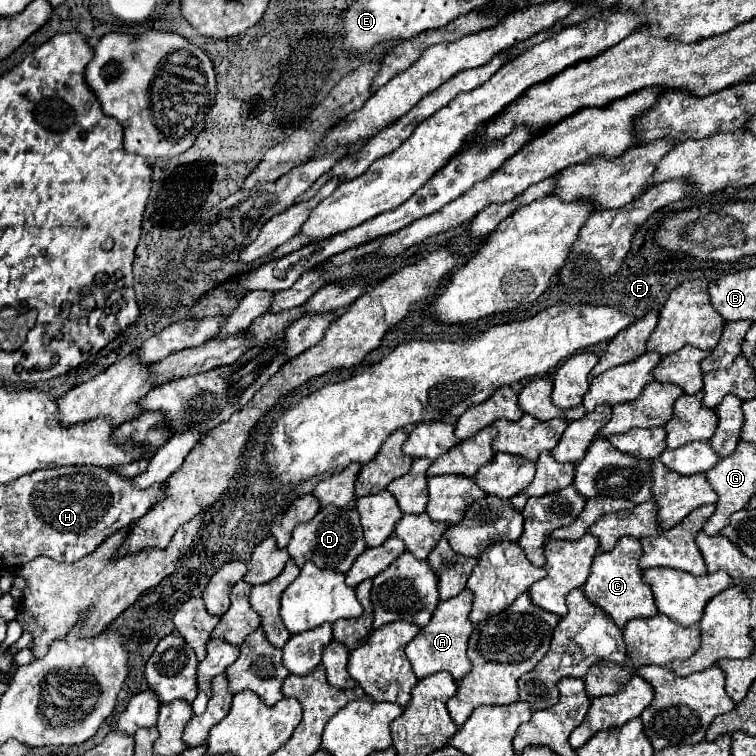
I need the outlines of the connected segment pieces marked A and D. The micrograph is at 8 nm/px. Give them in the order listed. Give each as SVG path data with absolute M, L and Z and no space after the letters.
M463 590L461 594L457 594L455 598L449 598L445 602L439 602L431 622L419 630L419 634L407 644L405 654L413 666L415 676L421 680L429 674L435 672L449 672L453 676L455 682L459 682L465 674L471 672L471 662L465 654L467 650L467 640L469 634L473 630L473 624L469 622L469 612L471 612L471 592Z
M325 506L317 512L317 516L309 522L299 524L293 530L293 536L289 540L289 556L293 562L301 568L307 560L311 560L319 568L335 570L347 574L349 568L353 566L355 558L365 550L365 540L363 540L363 530L359 524L359 514L353 508L337 508L337 506Z

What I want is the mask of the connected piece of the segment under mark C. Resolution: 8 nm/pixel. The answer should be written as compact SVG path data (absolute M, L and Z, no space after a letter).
M621 538L613 550L601 552L593 558L589 580L583 586L587 600L591 600L597 608L601 606L601 610L605 610L605 614L609 614L619 628L623 628L631 618L651 618L657 614L653 592L641 578L641 554L643 552L637 538Z

